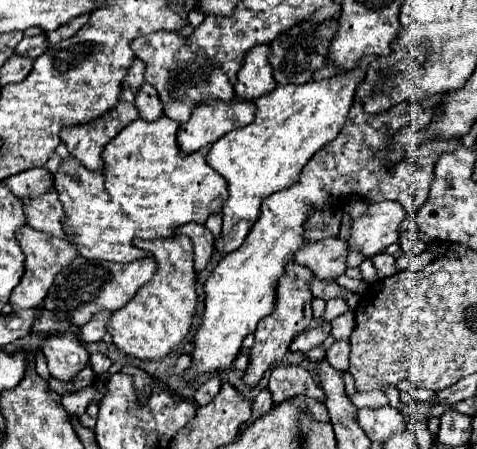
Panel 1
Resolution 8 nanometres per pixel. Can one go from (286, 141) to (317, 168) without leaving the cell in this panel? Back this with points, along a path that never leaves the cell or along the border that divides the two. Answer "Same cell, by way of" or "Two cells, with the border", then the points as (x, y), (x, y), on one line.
Two cells, with the border (283, 191), (292, 187), (300, 176), (301, 170), (309, 163), (309, 160), (329, 142), (336, 140), (339, 135)

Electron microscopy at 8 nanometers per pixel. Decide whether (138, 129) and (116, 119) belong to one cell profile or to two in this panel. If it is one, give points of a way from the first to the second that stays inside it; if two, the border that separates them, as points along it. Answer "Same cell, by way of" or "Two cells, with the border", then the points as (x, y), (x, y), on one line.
Two cells, with the border (103, 157), (105, 146), (113, 138), (116, 138), (117, 134), (120, 134), (125, 126), (128, 126), (133, 120), (140, 117)

